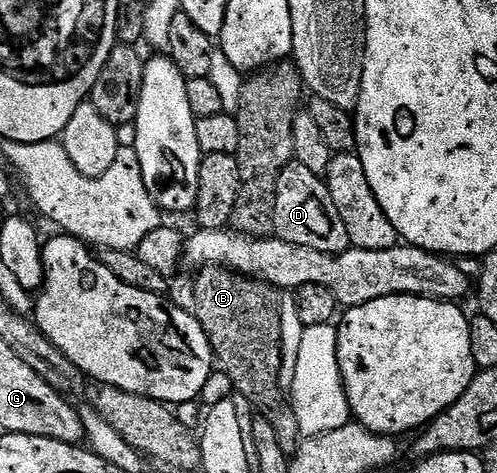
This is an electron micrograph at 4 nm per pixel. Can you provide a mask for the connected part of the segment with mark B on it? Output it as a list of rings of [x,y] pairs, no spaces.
[[[203,266],[197,271],[198,279],[194,282],[194,306],[192,305],[192,313],[197,318],[199,324],[204,328],[204,332],[208,336],[211,348],[214,349],[214,357],[217,365],[220,367],[221,373],[227,374],[232,380],[235,391],[240,395],[243,394],[252,405],[258,409],[257,413],[264,419],[268,420],[268,424],[272,424],[272,429],[276,431],[276,440],[280,440],[280,448],[284,448],[287,456],[292,456],[298,450],[300,441],[300,424],[296,424],[296,412],[288,401],[287,391],[284,389],[284,378],[282,382],[282,353],[284,347],[281,344],[281,298],[278,287],[269,286],[263,282],[261,278],[247,278],[244,274],[237,274],[235,270],[226,270],[223,266]]]

